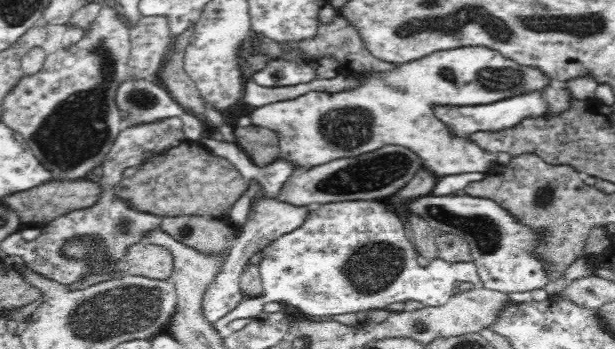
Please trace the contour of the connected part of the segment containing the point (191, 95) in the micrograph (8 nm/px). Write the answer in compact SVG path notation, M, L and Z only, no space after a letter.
M189 27L185 33L176 37L174 50L170 53L172 58L168 62L163 61L162 67L158 71L158 77L164 81L163 86L173 99L181 104L187 112L190 111L189 113L194 113L196 117L200 117L204 123L204 128L209 129L212 126L204 114L207 103L183 68L183 51L189 44L191 35L193 35L193 28Z

